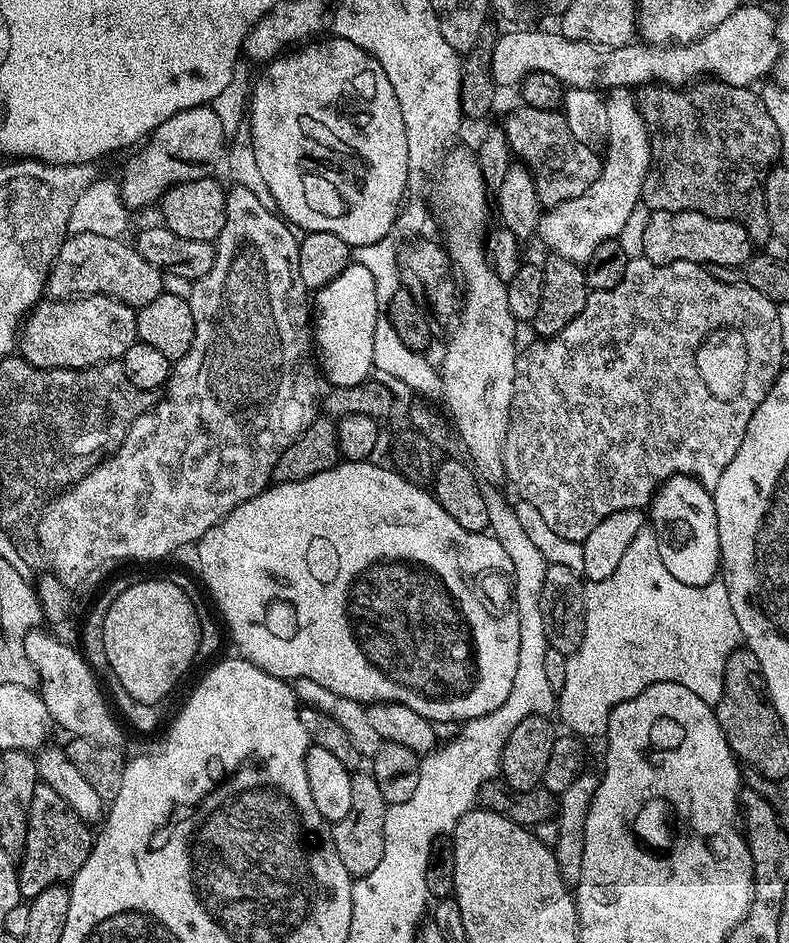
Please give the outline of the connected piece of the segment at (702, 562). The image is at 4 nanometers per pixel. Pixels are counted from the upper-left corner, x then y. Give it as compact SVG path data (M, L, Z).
M672 476L660 485L652 497L650 527L656 534L660 561L686 586L701 588L717 579L721 571L718 542L718 514L712 492L703 488L692 476Z

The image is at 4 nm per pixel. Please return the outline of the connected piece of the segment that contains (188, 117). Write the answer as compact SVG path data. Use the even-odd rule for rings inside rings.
M211 106L182 110L162 126L153 130L140 153L124 168L124 180L119 181L124 205L130 210L155 205L164 191L187 180L207 180L226 156L226 139L222 122ZM145 147L145 148L144 148ZM144 148L144 149L143 149Z

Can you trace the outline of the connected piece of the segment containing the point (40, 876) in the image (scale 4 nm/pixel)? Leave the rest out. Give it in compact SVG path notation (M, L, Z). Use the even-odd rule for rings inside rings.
M37 783L34 790L34 802L30 802L28 811L28 829L26 842L18 856L18 871L16 877L20 883L20 895L30 902L42 890L55 888L71 881L76 871L86 862L92 849L94 839L93 829L50 786Z

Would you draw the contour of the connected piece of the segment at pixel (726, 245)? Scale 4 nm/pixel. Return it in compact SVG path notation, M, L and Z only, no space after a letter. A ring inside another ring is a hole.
M652 212L646 222L646 235L642 237L643 259L655 264L694 262L705 266L738 266L741 268L754 255L750 234L738 222L710 218L701 212Z

